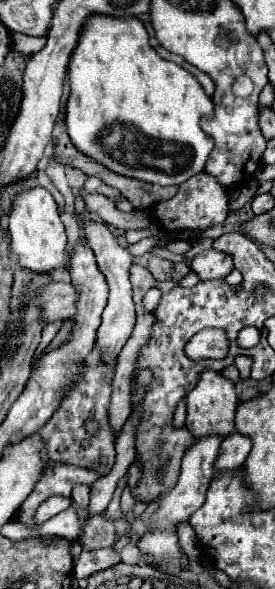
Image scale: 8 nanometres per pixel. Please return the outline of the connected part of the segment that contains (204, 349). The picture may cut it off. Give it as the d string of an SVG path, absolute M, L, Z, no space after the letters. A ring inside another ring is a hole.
M202 329L186 345L186 355L190 359L204 359L204 357L220 359L226 353L228 353L228 339L224 329Z

